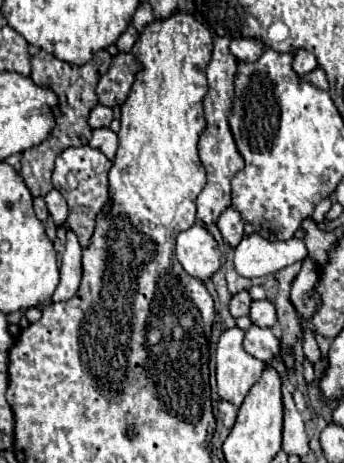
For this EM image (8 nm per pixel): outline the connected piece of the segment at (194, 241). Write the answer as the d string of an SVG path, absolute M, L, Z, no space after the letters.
M198 224L178 234L176 256L184 270L198 280L210 278L220 268L218 242L204 226Z

